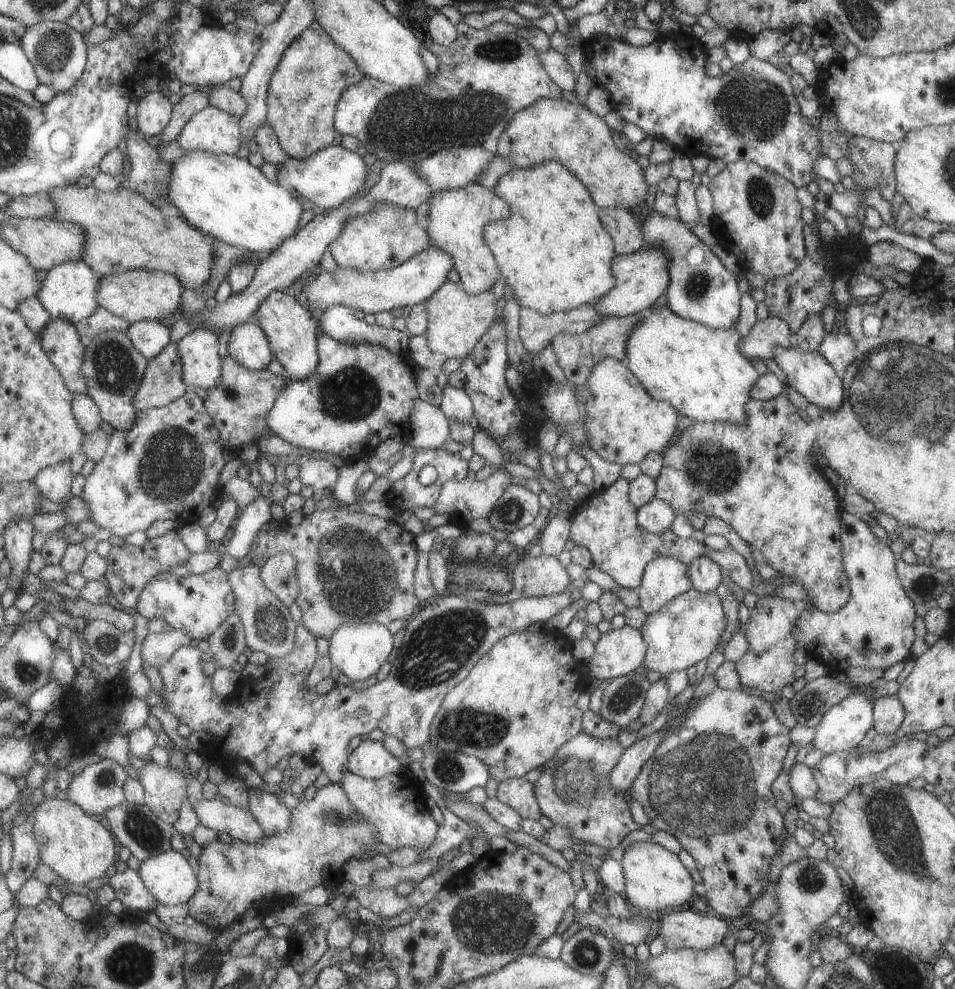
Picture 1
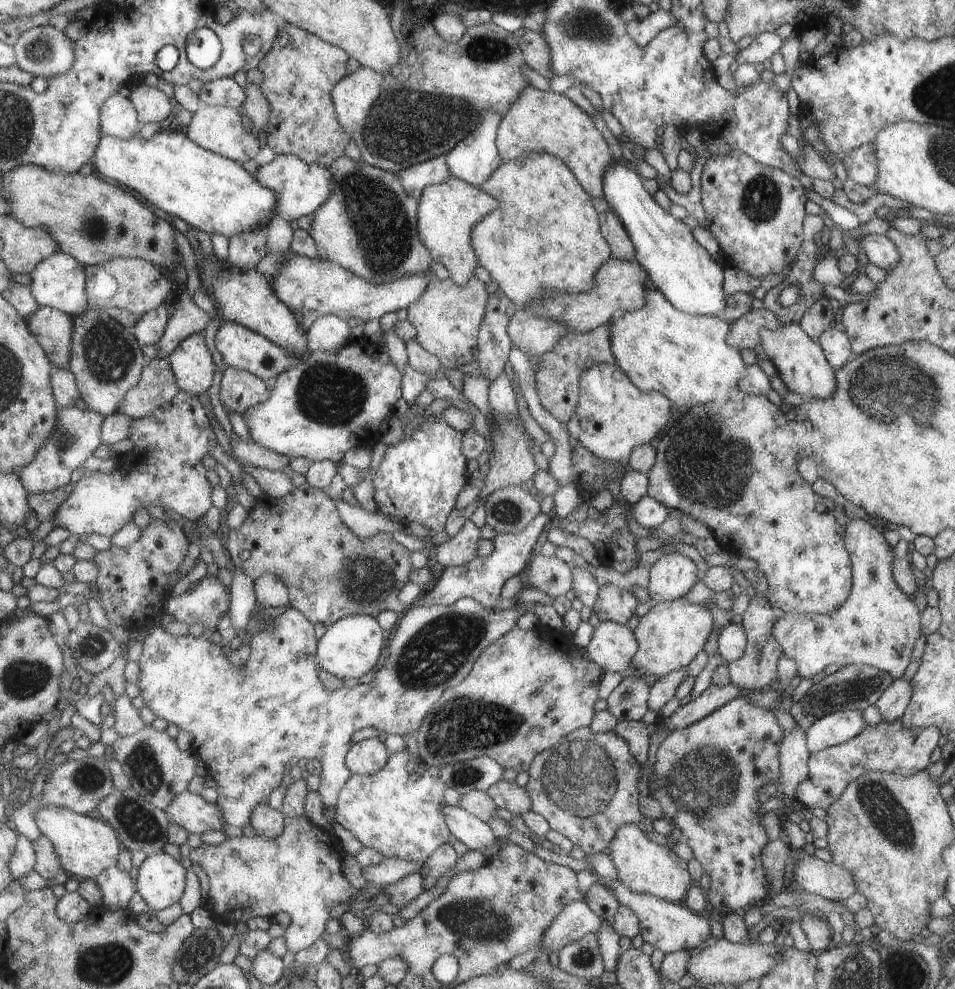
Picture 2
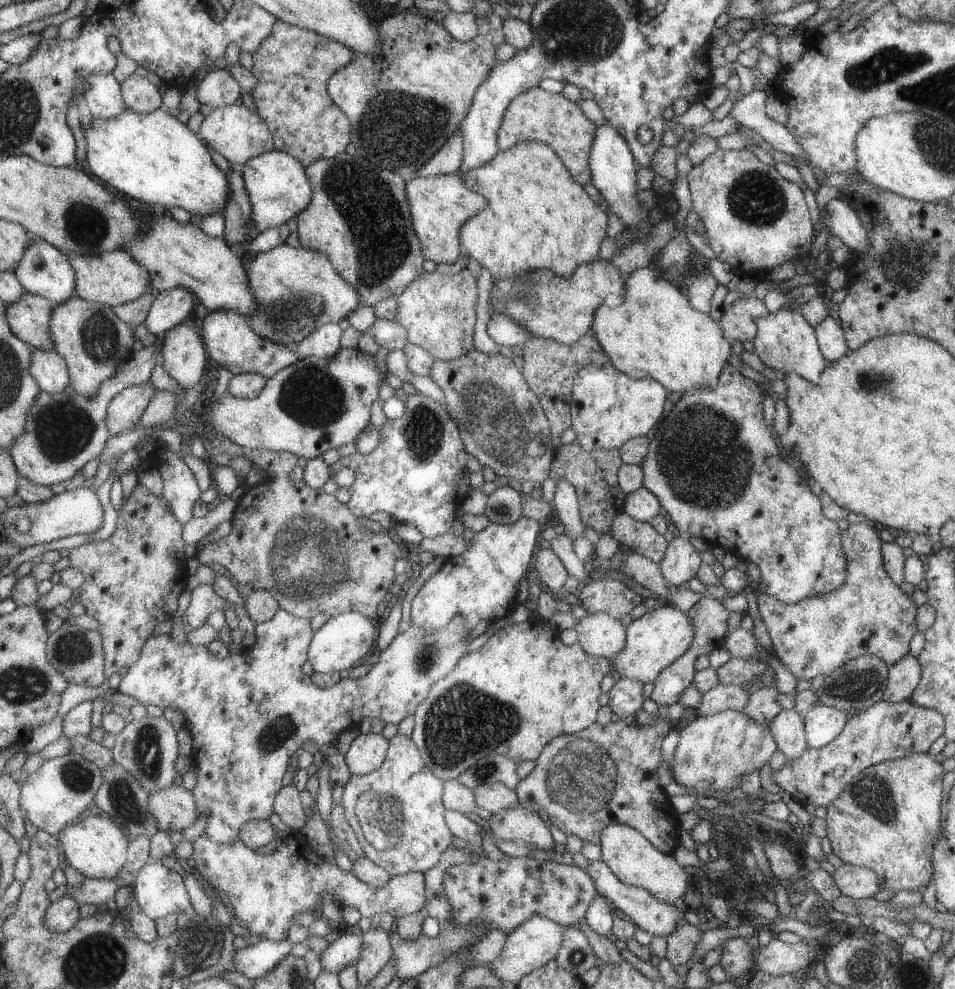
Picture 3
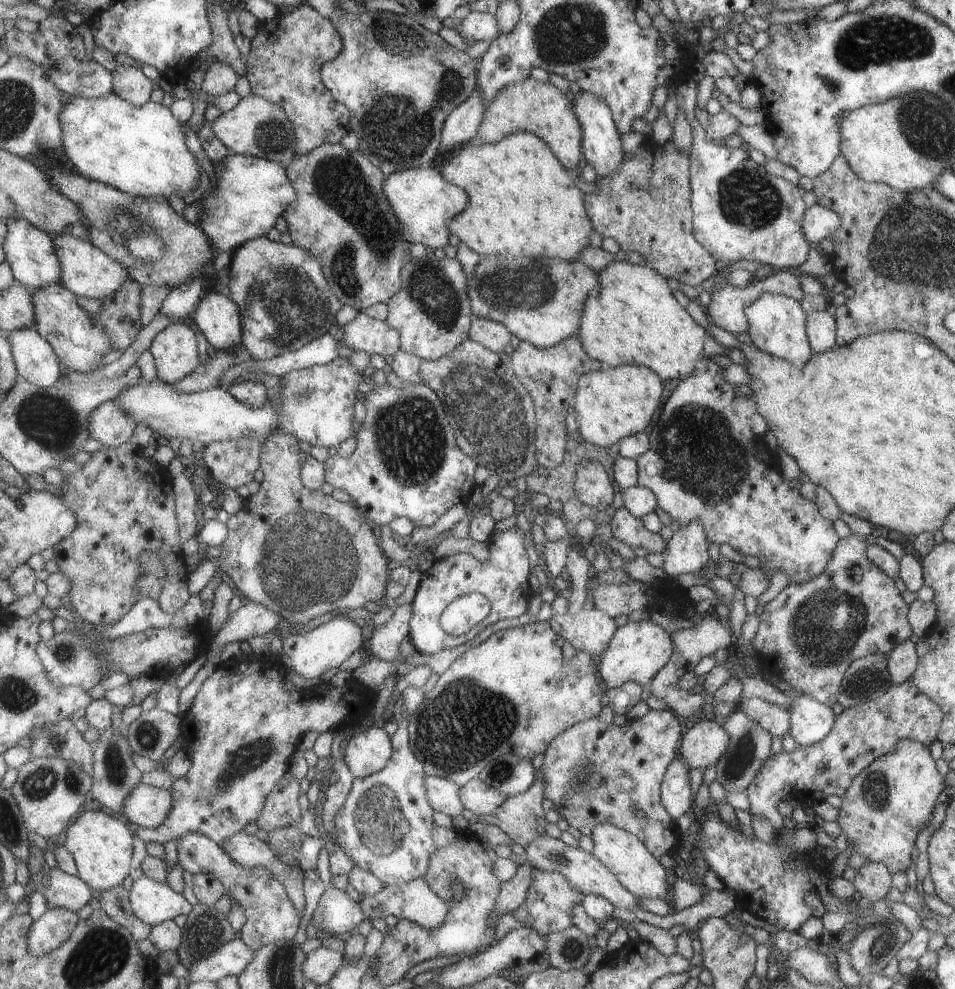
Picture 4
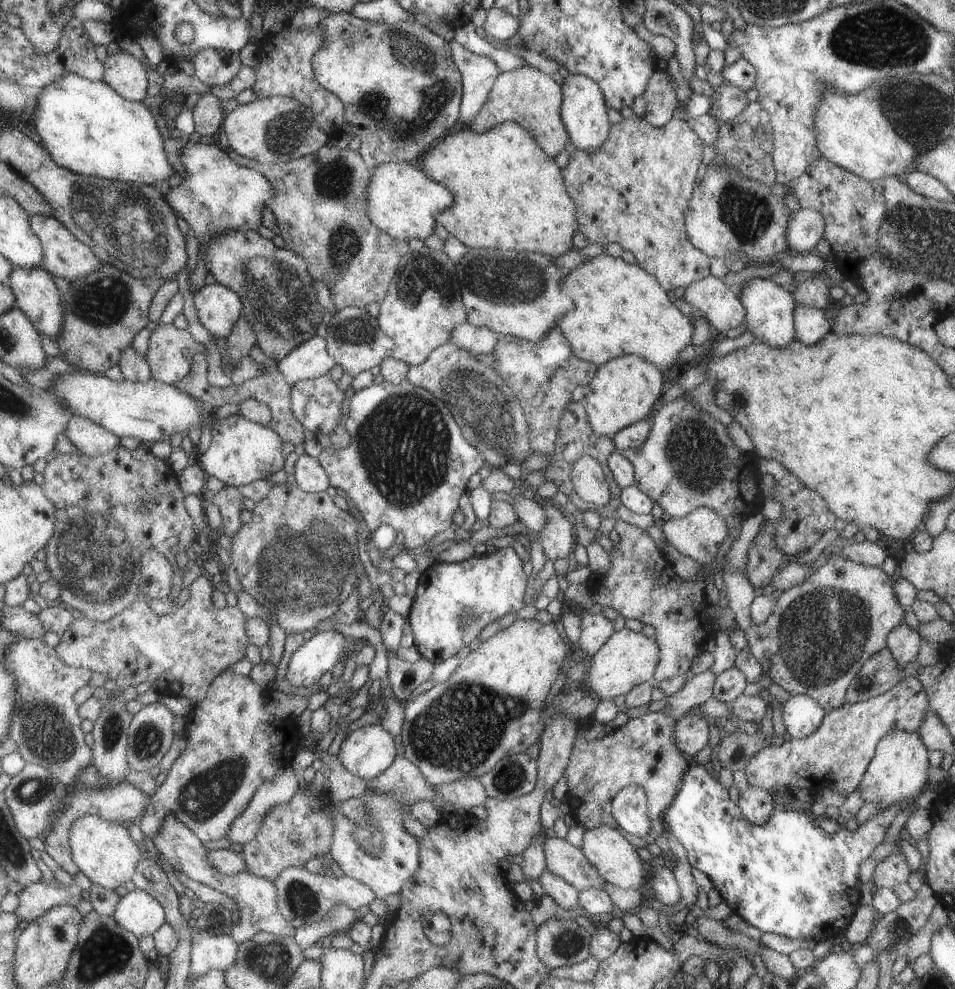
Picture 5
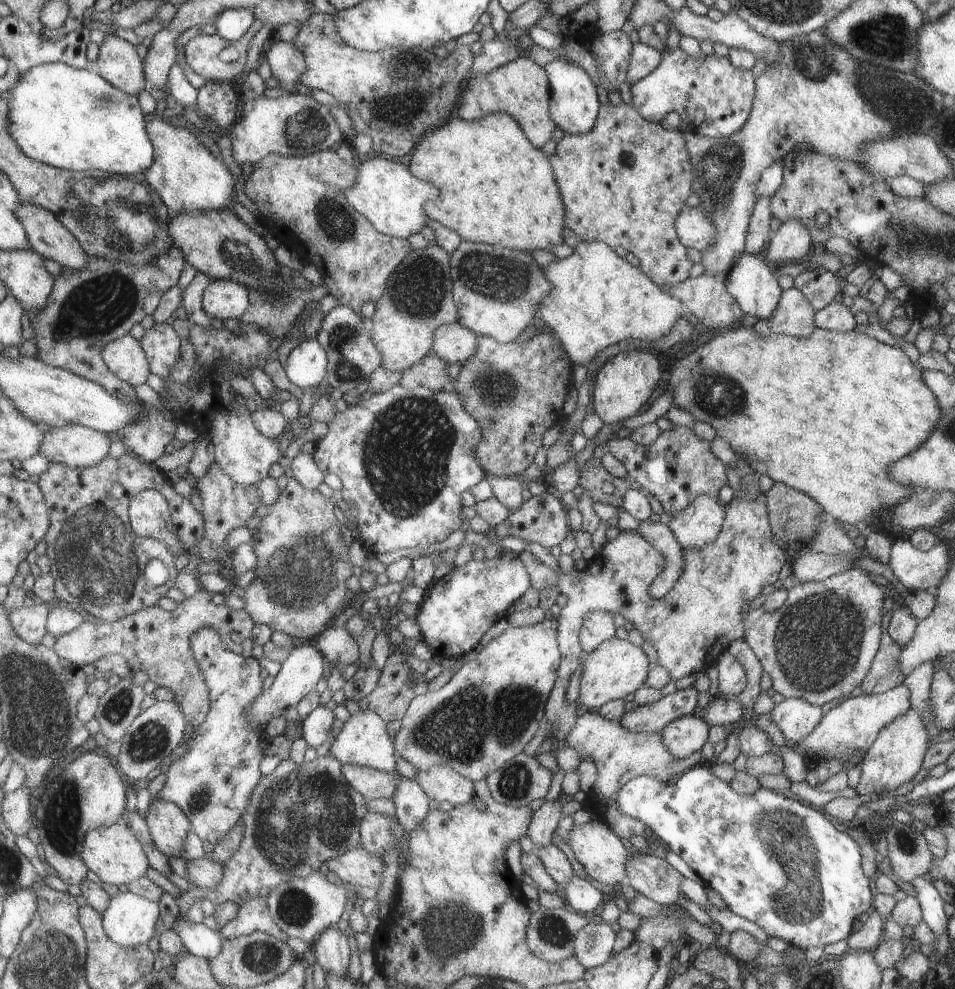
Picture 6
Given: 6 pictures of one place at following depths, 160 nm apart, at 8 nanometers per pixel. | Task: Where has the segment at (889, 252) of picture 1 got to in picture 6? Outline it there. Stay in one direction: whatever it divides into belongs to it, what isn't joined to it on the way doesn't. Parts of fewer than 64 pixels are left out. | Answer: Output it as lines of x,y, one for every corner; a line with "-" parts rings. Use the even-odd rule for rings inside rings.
797,219
780,223
776,232
768,240
765,256
769,262
786,262
790,264
805,256
813,243
806,226

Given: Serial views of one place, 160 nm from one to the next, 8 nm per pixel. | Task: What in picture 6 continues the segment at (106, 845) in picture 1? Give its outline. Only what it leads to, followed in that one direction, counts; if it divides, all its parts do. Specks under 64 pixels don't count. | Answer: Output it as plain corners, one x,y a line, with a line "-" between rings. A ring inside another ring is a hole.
123,821
113,823
108,827
92,828
85,837
82,857
89,870
93,871
102,882
116,886
128,885
144,877
150,866
150,860
142,841

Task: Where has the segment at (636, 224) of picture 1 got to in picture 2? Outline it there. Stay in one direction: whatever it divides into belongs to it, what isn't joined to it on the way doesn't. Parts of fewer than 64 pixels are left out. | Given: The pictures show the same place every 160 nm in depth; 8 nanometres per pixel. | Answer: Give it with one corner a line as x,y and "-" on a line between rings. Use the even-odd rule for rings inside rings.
603,197
592,198
596,210
601,236
610,248
610,257
620,261
634,261
634,246
629,240
622,222
614,215

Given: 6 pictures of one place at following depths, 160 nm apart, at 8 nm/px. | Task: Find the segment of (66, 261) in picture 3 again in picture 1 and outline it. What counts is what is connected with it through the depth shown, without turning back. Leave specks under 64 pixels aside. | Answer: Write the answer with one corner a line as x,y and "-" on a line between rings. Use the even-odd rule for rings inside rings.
83,259
67,261
53,267
43,281
42,291
38,297
49,310
52,318
64,318
73,324
91,316
100,306
98,303
98,286
101,278

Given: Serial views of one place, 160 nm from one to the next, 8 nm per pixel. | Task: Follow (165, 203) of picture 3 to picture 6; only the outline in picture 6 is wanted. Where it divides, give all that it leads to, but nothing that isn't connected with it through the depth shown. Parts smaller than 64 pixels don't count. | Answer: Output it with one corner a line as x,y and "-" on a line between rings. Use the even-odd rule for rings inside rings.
45,63
30,68
25,74
19,76
15,86
10,88
7,101
10,108
10,131
17,144
27,153
27,156
35,160
47,163
48,165
72,171
105,171
110,175
138,175
145,174
148,168
154,163
155,149
150,134
146,129
147,115
143,114
139,106
139,98
135,95
127,94
114,84
111,84
104,76
99,73
89,72
86,69
75,68
65,63

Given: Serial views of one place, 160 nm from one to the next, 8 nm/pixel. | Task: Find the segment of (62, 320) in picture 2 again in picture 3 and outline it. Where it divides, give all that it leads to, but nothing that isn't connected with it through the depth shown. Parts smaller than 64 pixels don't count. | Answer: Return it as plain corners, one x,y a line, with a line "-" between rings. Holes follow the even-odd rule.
25,292
20,299
7,306
7,318
17,336
37,349
56,350
50,335
50,320
55,308
52,300

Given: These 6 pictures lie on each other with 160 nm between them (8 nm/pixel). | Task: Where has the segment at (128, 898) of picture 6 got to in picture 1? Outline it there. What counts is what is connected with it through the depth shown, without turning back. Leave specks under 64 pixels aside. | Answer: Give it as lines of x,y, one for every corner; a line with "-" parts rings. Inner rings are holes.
169,849
152,856
138,871
161,905
187,903
198,891
198,872
181,852

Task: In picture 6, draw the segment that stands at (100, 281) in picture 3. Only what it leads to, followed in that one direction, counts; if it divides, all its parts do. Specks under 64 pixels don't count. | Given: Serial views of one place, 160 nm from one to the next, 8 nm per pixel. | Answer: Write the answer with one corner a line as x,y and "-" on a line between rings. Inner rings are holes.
21,203
19,220
26,228
33,249
63,267
86,267
89,255
81,241
66,224
49,209
31,203

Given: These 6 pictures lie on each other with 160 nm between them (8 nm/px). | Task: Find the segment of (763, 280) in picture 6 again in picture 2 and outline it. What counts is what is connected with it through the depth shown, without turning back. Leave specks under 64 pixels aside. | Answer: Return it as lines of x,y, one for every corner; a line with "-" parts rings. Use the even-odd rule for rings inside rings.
795,323
781,324
775,330
762,329
760,346
786,388
795,394
813,398
830,397
836,386
835,370
826,361
822,348

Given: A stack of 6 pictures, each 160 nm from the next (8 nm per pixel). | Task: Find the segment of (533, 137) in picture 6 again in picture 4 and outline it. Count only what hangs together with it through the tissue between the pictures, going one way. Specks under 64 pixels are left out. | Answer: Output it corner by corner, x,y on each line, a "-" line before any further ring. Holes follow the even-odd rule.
523,78
523,82
502,88
491,100
491,106
482,113
482,120
477,128
476,140
482,143
495,143
513,134
529,132
541,137
558,158
565,169
577,166
582,152
583,128
569,100
551,84

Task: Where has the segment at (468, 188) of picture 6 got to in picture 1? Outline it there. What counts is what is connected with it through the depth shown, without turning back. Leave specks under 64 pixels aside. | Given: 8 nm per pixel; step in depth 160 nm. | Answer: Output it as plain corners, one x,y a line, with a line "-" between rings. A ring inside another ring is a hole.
557,161
534,164
533,167
511,167
493,185
493,192
510,205
510,215
485,224
482,236
494,254
504,284
520,307
541,314
568,311
585,303
593,303
614,286
613,258
616,254
611,237
597,216
598,206
582,181

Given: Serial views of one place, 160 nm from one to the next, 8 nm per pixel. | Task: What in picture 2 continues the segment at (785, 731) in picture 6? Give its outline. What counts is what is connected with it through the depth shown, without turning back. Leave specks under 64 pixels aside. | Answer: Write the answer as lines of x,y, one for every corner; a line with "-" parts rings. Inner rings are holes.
841,709
820,716
805,730
806,747
810,753
844,743
866,726
859,709

